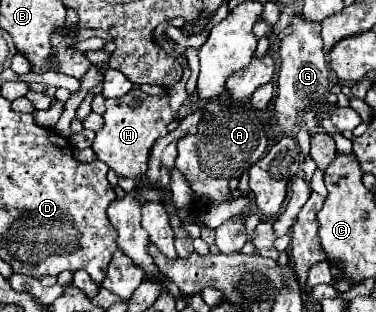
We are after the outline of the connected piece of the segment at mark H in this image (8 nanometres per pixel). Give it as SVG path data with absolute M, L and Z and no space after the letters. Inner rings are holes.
M132 88L128 94L120 96L120 98L112 98L106 100L106 112L104 112L104 126L96 132L96 138L92 142L92 150L96 152L96 158L102 160L110 170L114 170L118 176L124 178L138 178L146 172L146 160L148 160L148 152L152 148L152 144L160 138L166 136L168 130L166 126L174 120L174 114L168 106L168 96L158 98L158 96L150 96L138 88Z

